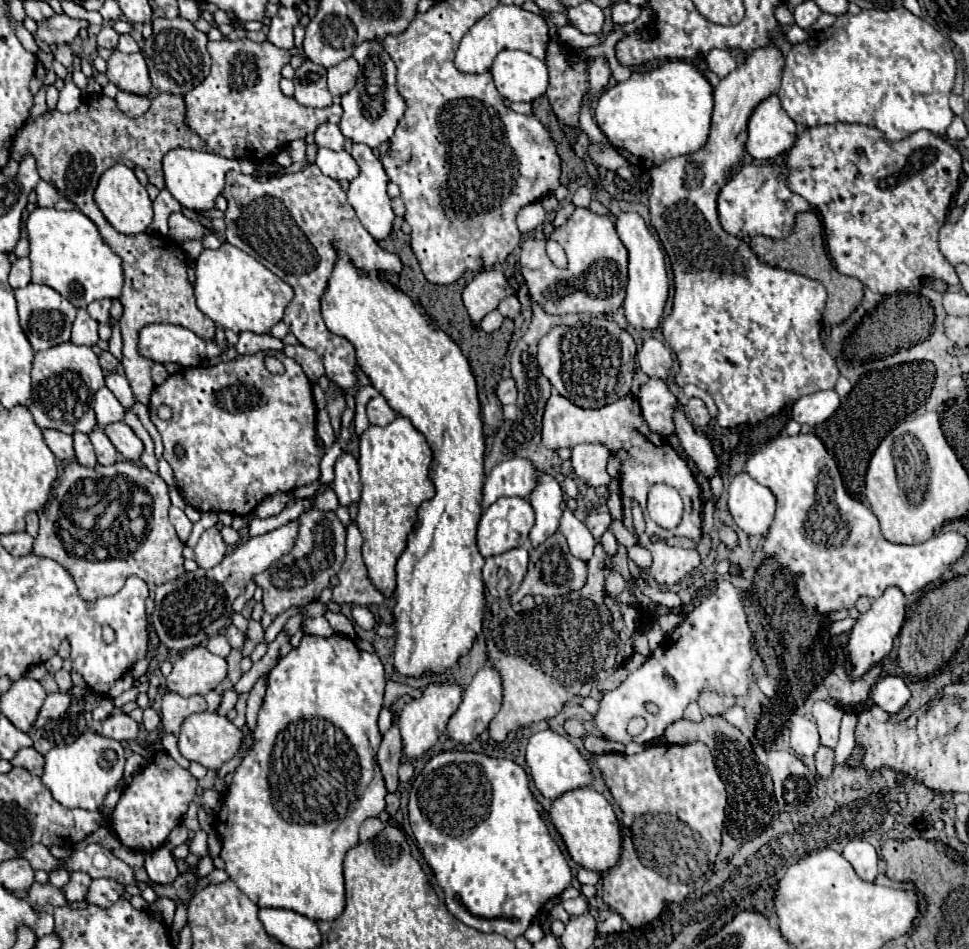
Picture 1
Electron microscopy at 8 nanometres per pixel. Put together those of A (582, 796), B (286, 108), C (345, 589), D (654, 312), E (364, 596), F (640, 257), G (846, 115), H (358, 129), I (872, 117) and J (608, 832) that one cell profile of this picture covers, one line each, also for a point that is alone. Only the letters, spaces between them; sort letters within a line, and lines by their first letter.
A J
B
C E
D F
G I
H

